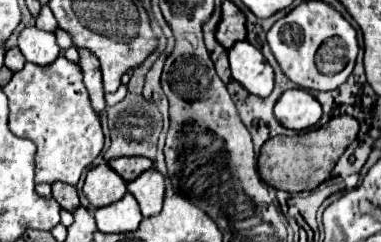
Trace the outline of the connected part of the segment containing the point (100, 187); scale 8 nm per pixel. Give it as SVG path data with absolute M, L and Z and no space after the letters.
M103 163L87 171L83 193L97 209L119 201L127 193L127 183L107 163Z

